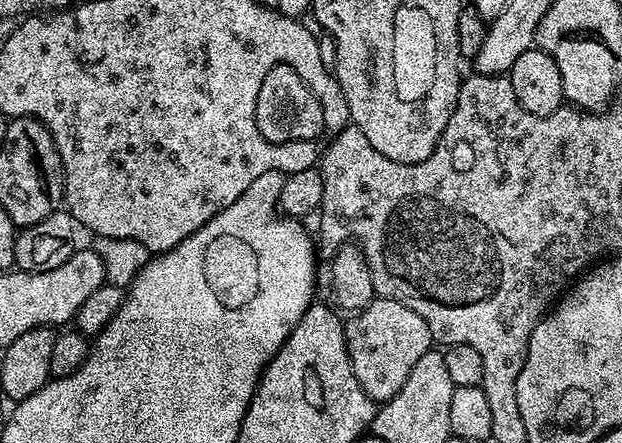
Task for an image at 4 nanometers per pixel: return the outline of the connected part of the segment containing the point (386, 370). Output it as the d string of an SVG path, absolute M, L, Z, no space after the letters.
M374 298L350 320L353 321L348 321L345 341L359 386L363 386L365 393L375 402L395 398L395 394L403 390L403 382L407 382L407 374L411 374L415 362L430 352L434 343L433 335L427 330L427 322L423 322L415 310L407 310L407 306L394 300L380 298Z

